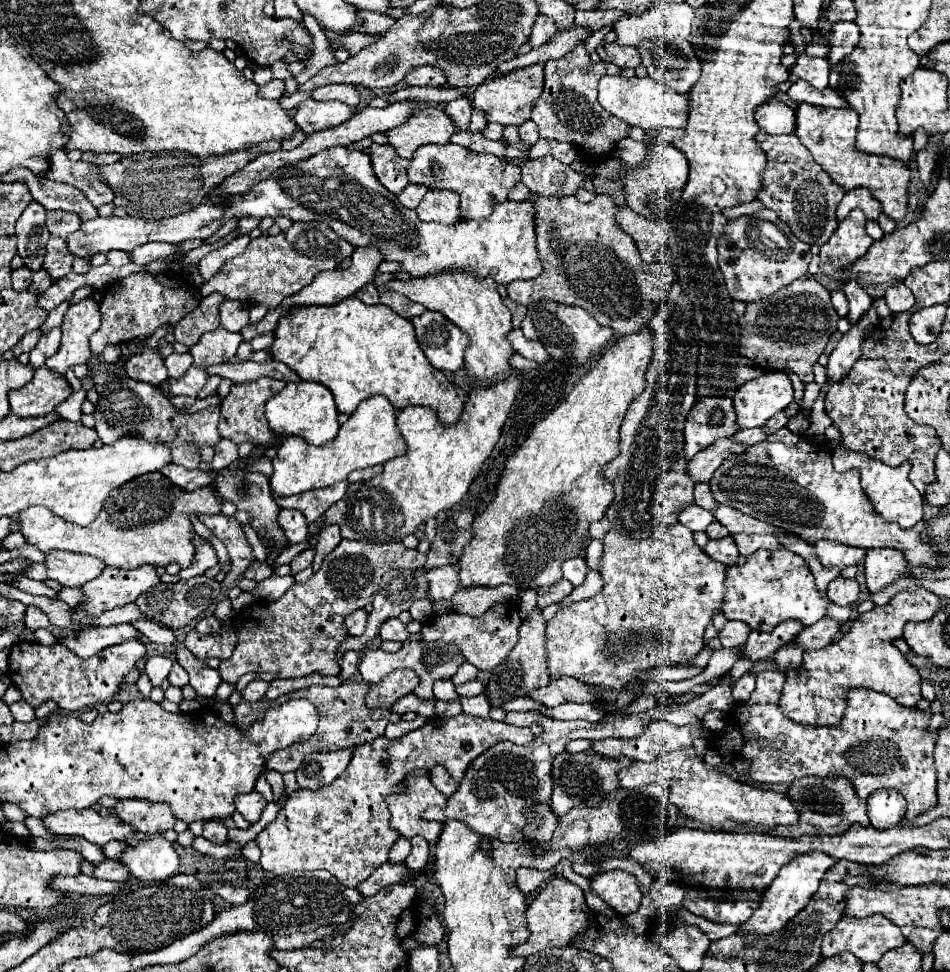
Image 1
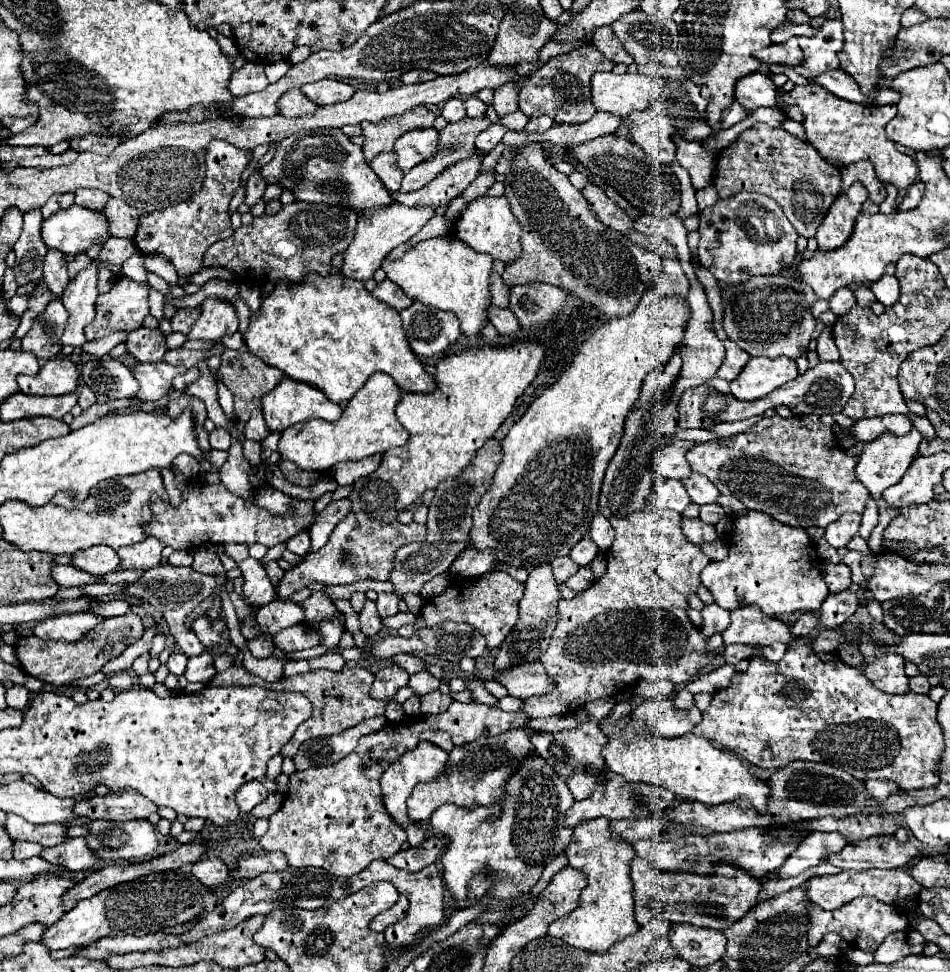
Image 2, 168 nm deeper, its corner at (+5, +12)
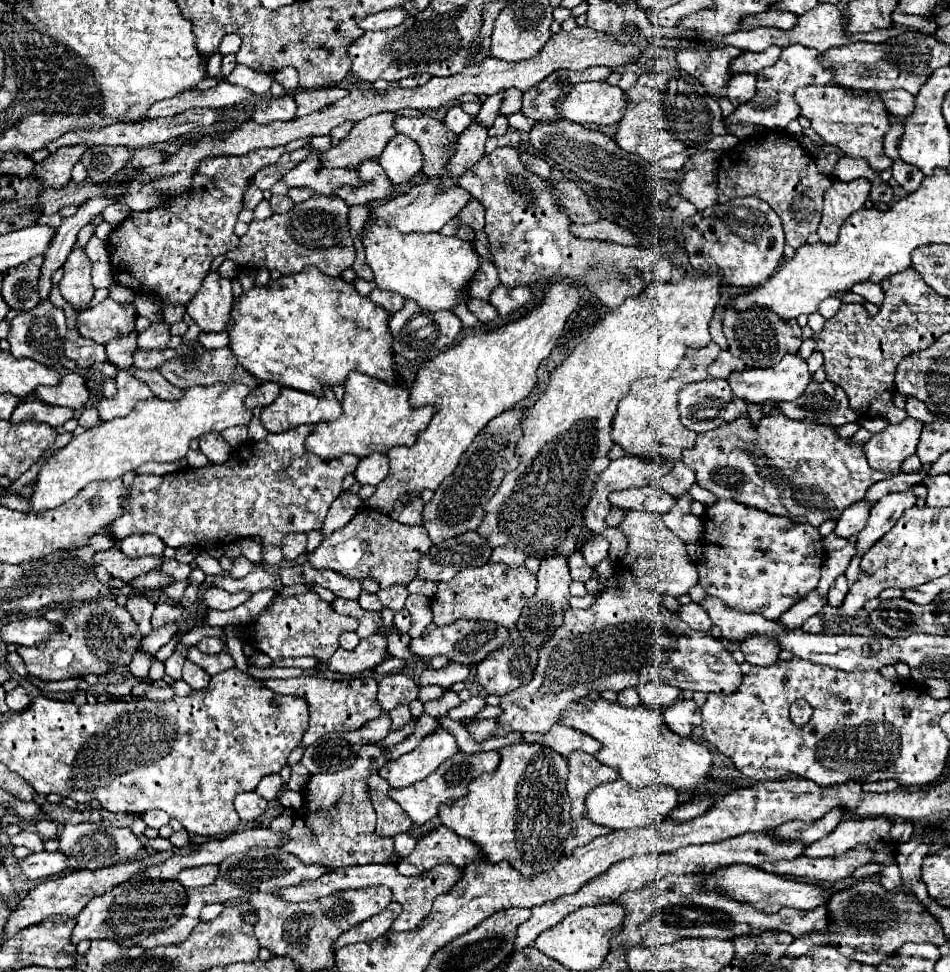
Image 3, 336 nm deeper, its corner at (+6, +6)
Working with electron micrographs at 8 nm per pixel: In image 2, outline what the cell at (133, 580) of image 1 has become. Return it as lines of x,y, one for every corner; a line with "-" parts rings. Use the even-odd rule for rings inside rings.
157,538
143,540
141,544
135,546
127,546
127,548
119,548
119,570
151,570
153,566
157,566
161,562
161,550
163,544
157,542

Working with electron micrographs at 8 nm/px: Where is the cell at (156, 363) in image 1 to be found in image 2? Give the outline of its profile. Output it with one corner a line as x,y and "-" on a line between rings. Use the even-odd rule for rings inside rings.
141,326
139,330
129,332
125,346
127,346
127,354
131,354
137,362
159,362
167,352
165,336
161,334
159,328
149,330

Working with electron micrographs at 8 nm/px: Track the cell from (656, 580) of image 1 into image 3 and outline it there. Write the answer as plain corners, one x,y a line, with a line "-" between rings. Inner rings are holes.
644,510
626,512
624,520
618,526
628,536
628,554
624,560
616,562
616,574
622,584
622,592
604,590
596,604
586,610
566,610
564,624
556,630
556,634
538,648
538,666
532,682
520,686
514,692
502,696
500,708
502,714
496,718
498,730
496,736
506,736
510,732
546,732
552,724
558,722
562,712
576,700
588,696
590,692
604,690
624,690
628,686
640,686
648,682
666,682
680,690
696,690
696,692
714,692
714,694
734,694
742,684
742,670
738,662
732,658
730,648
716,640
712,634
700,634
688,630
674,612
666,610
660,598
654,594
662,590
674,598
686,594
692,586
696,586
696,566
690,562
684,542
676,538
676,534
668,532
656,514
648,514

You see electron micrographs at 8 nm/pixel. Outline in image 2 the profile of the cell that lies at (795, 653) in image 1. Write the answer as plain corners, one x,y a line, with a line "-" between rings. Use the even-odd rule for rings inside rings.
803,614
791,626
791,632
793,632
793,636
807,636
807,634
811,634
815,630
815,626
817,626
817,618
813,614

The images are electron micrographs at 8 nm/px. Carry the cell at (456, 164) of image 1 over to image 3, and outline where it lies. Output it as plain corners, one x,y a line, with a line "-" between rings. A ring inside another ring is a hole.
396,134
386,144
380,158
382,158
380,166
394,184
406,184
422,168
420,148
408,136
400,136
400,134

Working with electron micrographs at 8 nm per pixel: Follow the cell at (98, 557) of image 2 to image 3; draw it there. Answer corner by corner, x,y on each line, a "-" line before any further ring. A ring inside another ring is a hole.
112,548
106,552
96,554
96,564
102,564
114,578
130,582
140,574
152,572
162,566
162,558
158,556
142,556
142,558
128,558
122,554
120,548

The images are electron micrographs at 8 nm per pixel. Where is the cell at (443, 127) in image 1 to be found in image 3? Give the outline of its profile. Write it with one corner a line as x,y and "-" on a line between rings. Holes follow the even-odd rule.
382,112
356,122
354,130
344,140
340,140
338,146
332,146
326,152
318,154
322,166
356,168
366,160
376,160
382,154
384,146
390,142
390,138
396,134
396,130
392,130
394,120
396,120
394,114

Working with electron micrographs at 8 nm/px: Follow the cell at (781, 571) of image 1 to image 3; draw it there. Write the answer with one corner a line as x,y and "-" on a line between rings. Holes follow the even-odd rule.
720,498
714,506
706,508
702,520
702,548
706,548
706,552
702,552
702,558
696,562
698,584
706,594
722,598
726,606
778,620
782,612
818,586
820,562
826,550
818,528
808,522
794,524
788,518

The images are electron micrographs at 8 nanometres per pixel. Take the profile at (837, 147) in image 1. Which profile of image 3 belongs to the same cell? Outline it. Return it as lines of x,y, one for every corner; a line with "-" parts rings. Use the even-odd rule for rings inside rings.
836,84
806,86
796,90
796,102
800,104
800,116
812,122
812,128
824,138
826,144
838,146
846,156
864,158
878,172
892,166
892,160
884,154
884,134
888,132
888,114
878,92
854,92

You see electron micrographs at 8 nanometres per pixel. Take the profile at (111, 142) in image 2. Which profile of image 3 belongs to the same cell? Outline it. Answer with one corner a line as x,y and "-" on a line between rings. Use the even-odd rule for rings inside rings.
94,146
84,154
82,164
88,172
88,178
94,184
108,182
114,178
128,162
130,152
124,146

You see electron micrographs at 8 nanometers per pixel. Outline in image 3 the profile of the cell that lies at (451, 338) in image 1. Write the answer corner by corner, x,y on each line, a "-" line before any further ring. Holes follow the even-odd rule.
408,298
404,302
404,308
390,316
388,328
390,328
390,334
394,336
394,340
392,340
392,352
398,354
398,356
402,356
402,358
406,358
406,360
414,360
414,358
426,356
426,354
434,356
440,350
446,350
448,346
452,346
454,340
456,340
456,336
458,336
458,332
460,332
460,328
462,328
462,322
450,310
430,312
430,310
420,308
416,302
412,302

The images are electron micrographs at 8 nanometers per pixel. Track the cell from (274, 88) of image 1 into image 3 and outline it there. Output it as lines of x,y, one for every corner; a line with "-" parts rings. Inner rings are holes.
222,80
210,90
202,90
202,92
186,90
186,92
176,94
176,98
160,100
148,110
148,114
144,118
160,118
160,116
166,118
166,116
186,112
190,108
230,108
234,104
248,100
250,96
252,96
250,90
244,90
242,86
234,86
226,80

